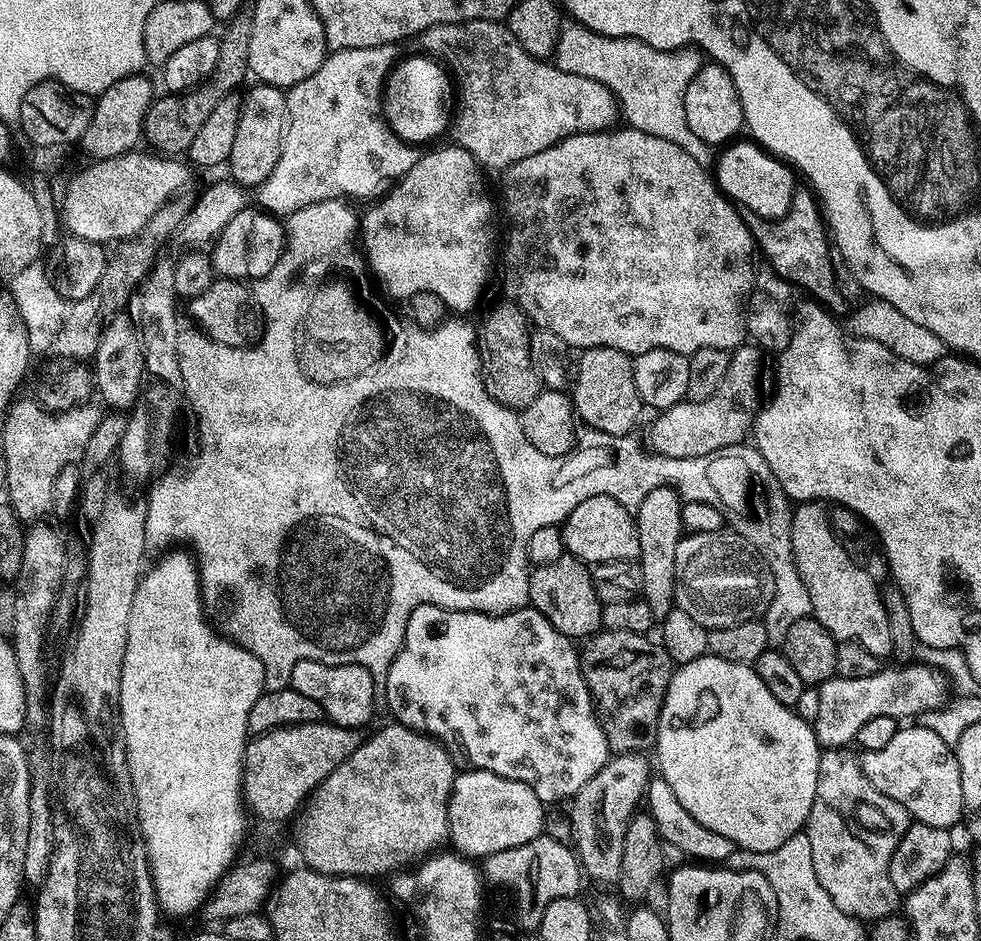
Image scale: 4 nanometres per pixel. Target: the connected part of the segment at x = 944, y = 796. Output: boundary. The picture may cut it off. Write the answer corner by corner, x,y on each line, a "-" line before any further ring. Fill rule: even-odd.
913,726
913,728
904,728
901,727
894,734
894,738
884,747
882,750
870,750
869,752
864,752
863,755
860,756
860,768
864,772
864,776
866,778
870,778
870,782
876,789
882,794
886,794
889,800
893,800
894,802
898,802
903,806
905,810
907,810
909,817
913,821
929,824
930,826
938,826
939,828
947,828
949,830
955,829
956,823
961,823
963,814
964,814
964,799
962,798
962,774
958,770
958,762
956,761
956,754
954,748
950,745
947,745
946,742
942,740
938,736
938,734
934,734
934,732
930,729
922,728
919,726

